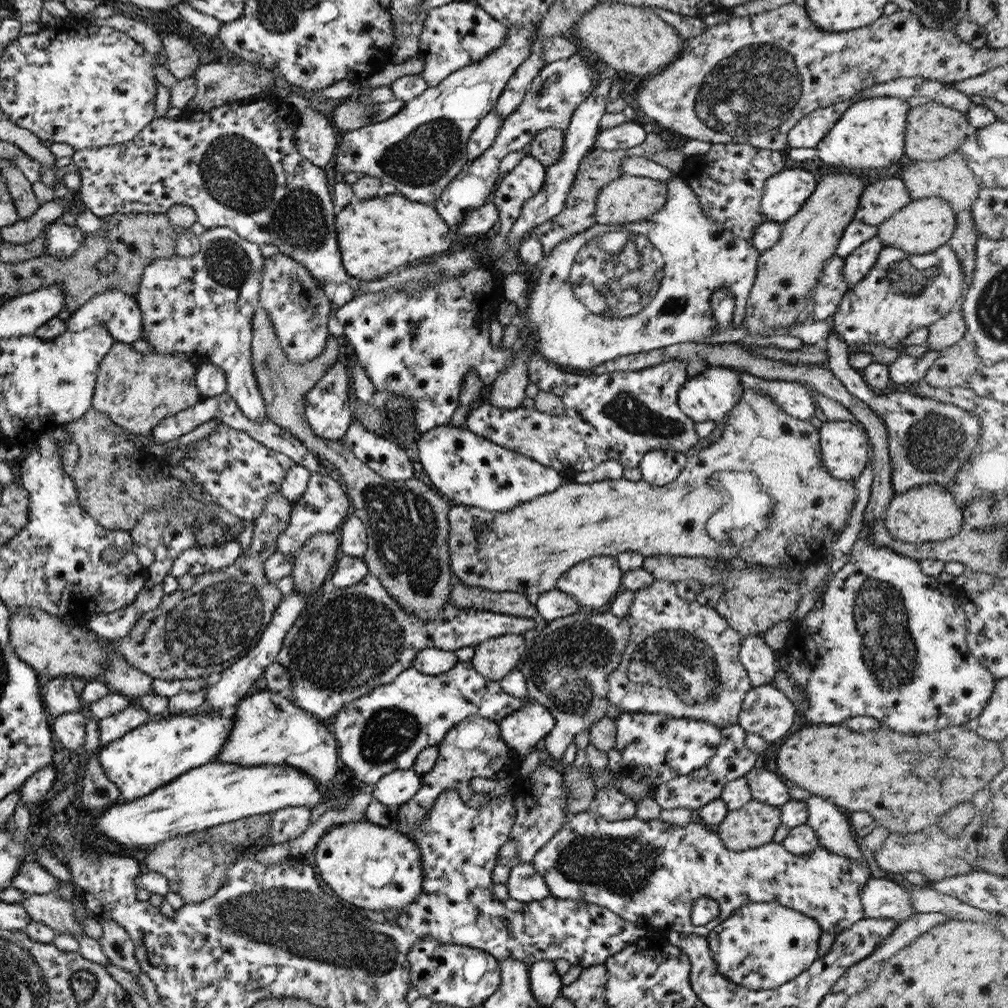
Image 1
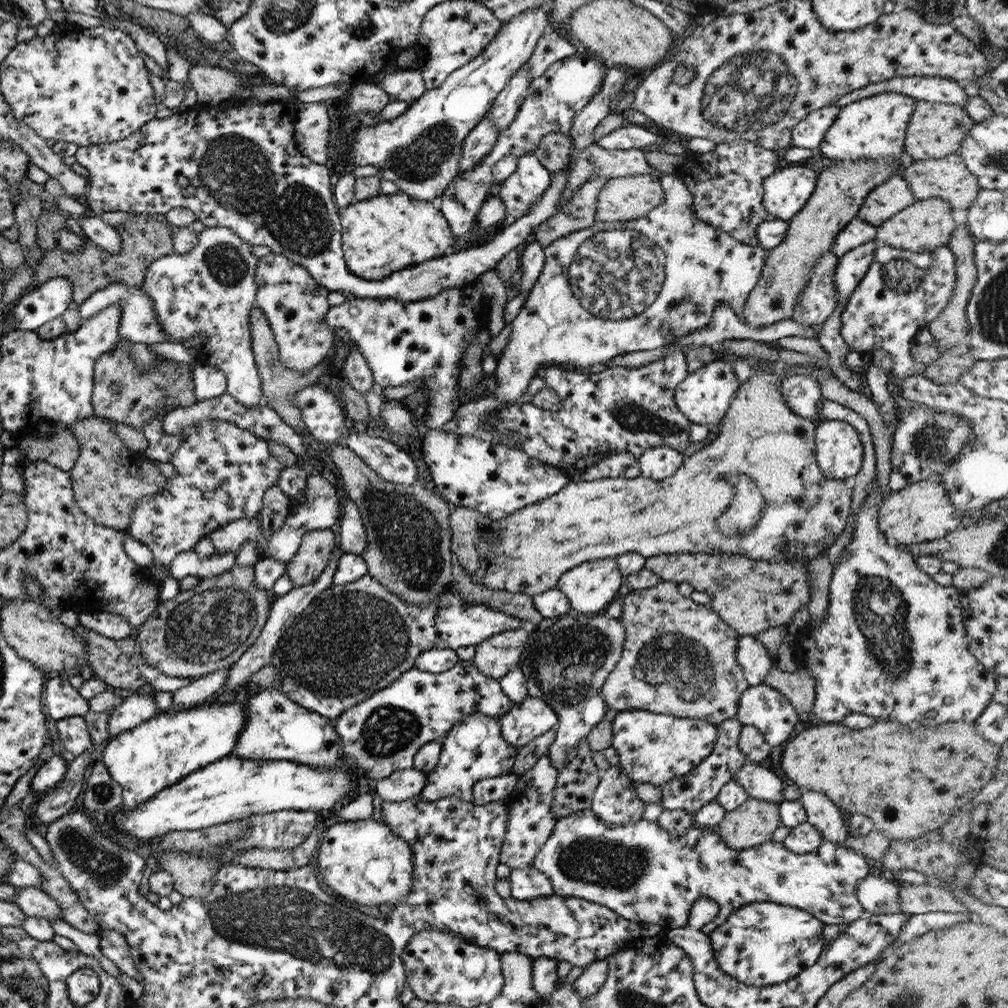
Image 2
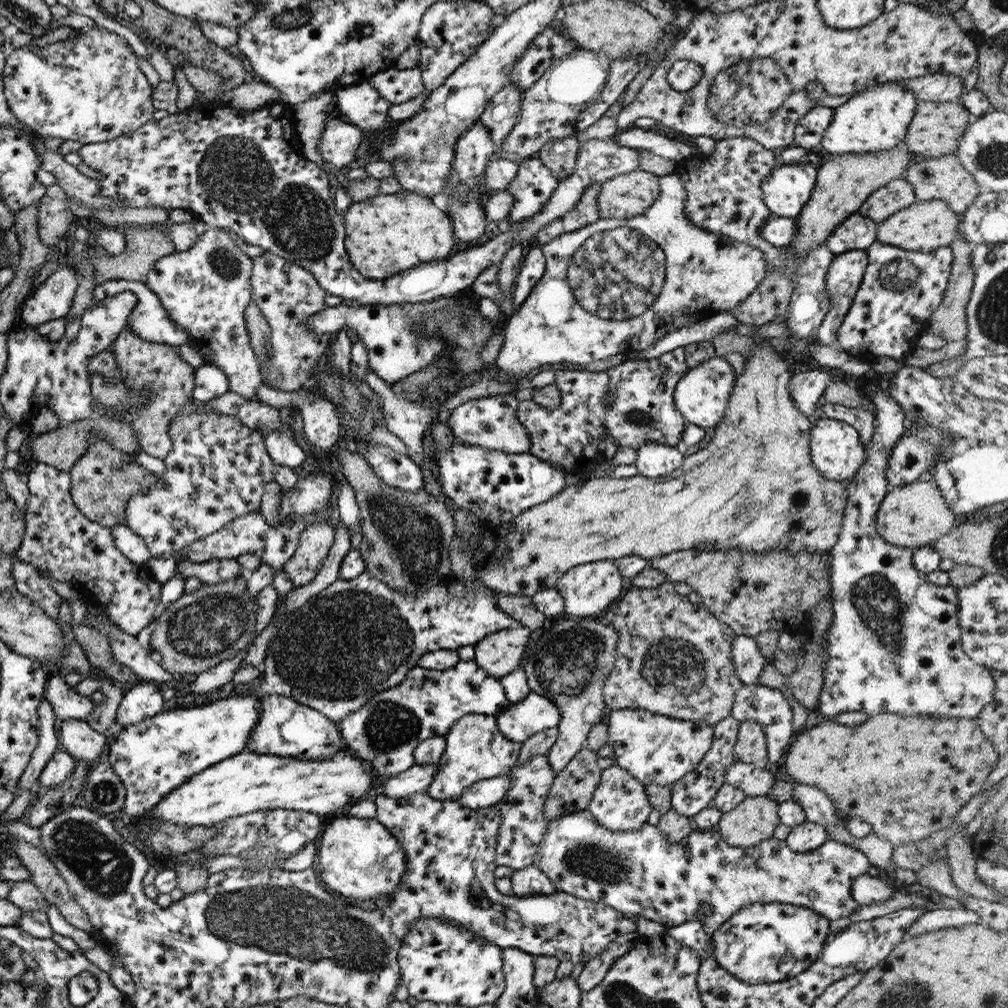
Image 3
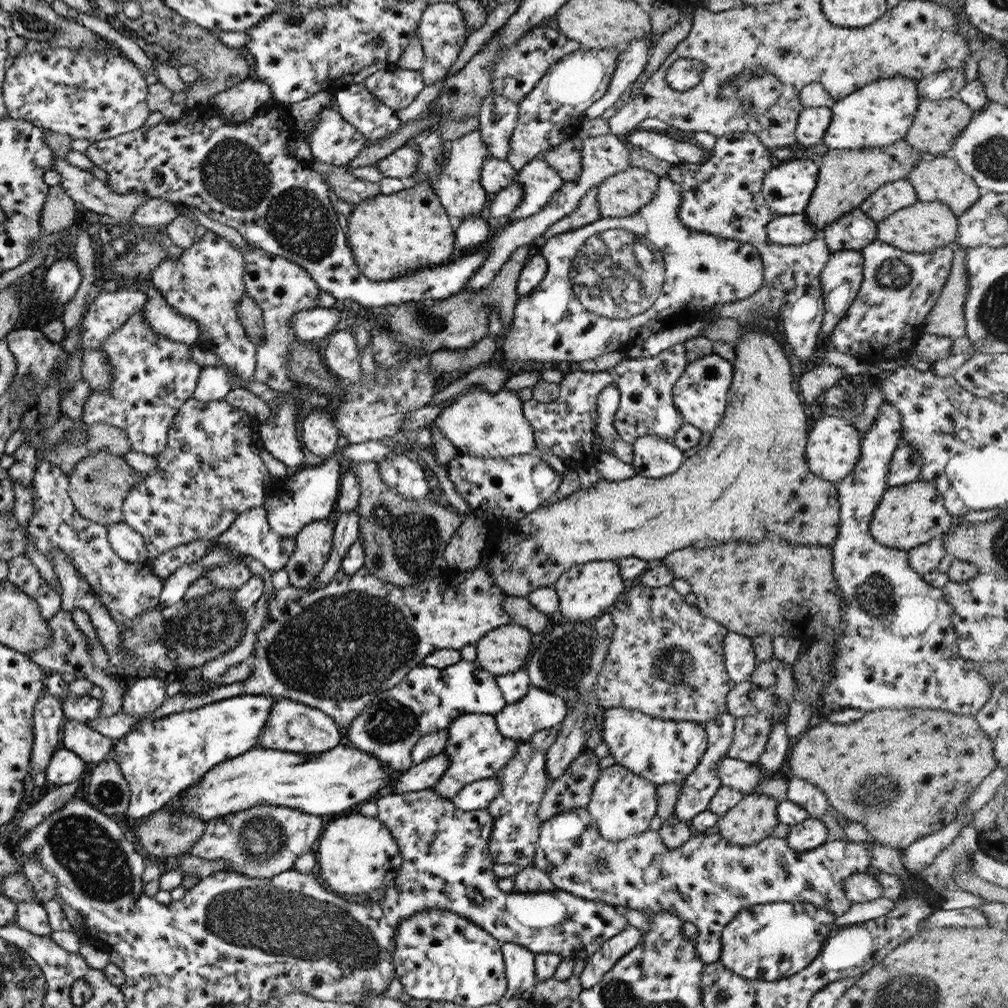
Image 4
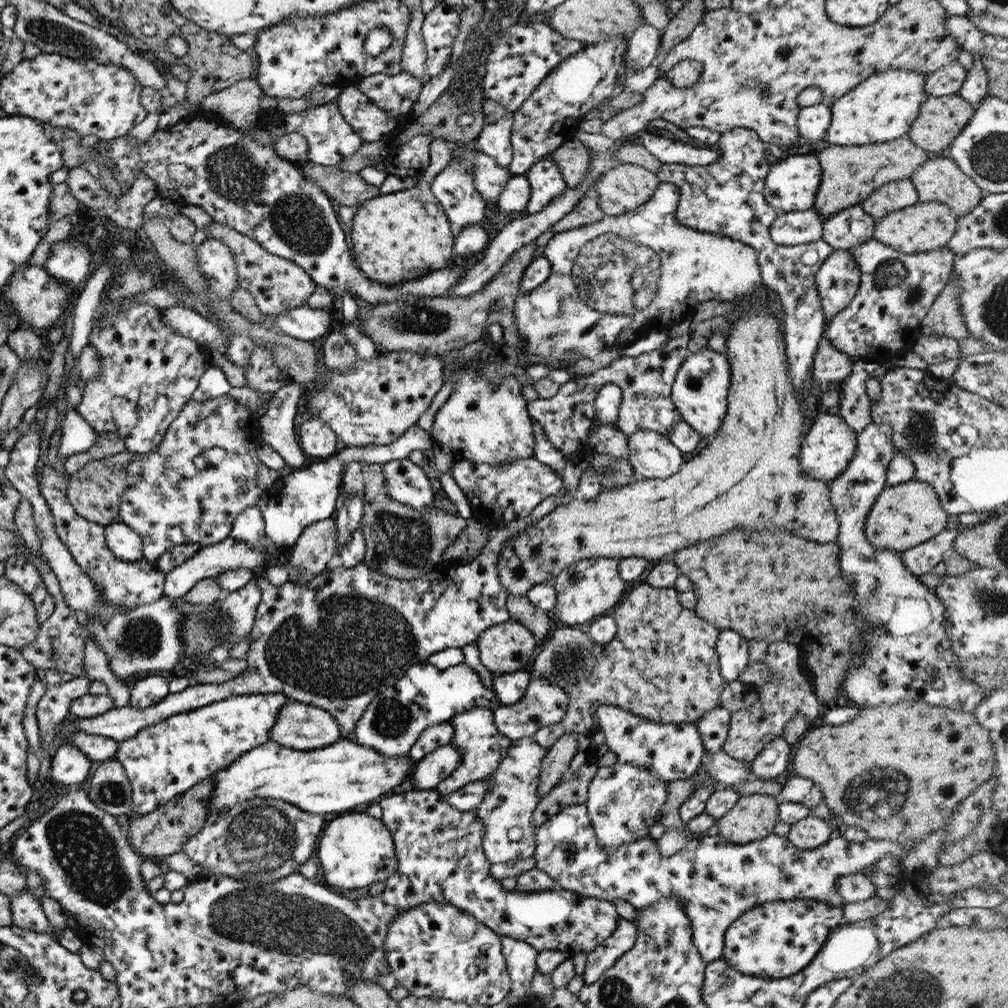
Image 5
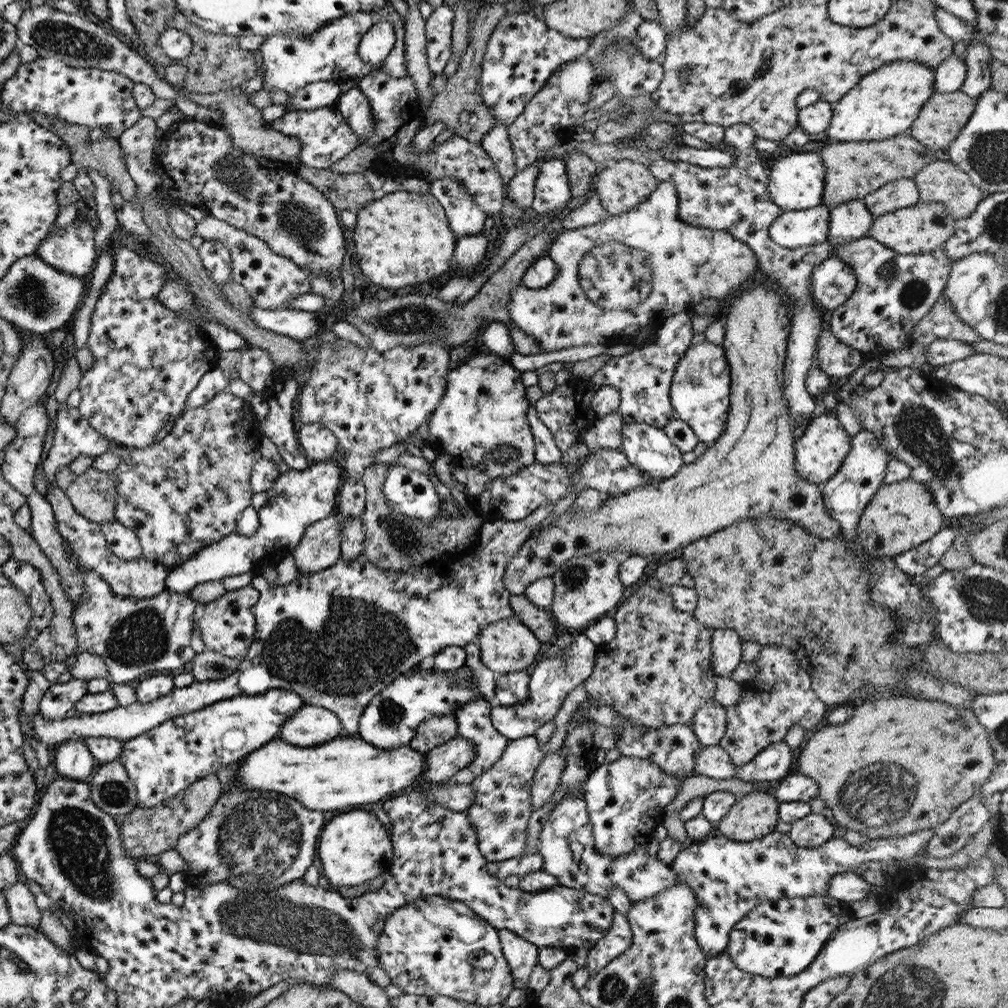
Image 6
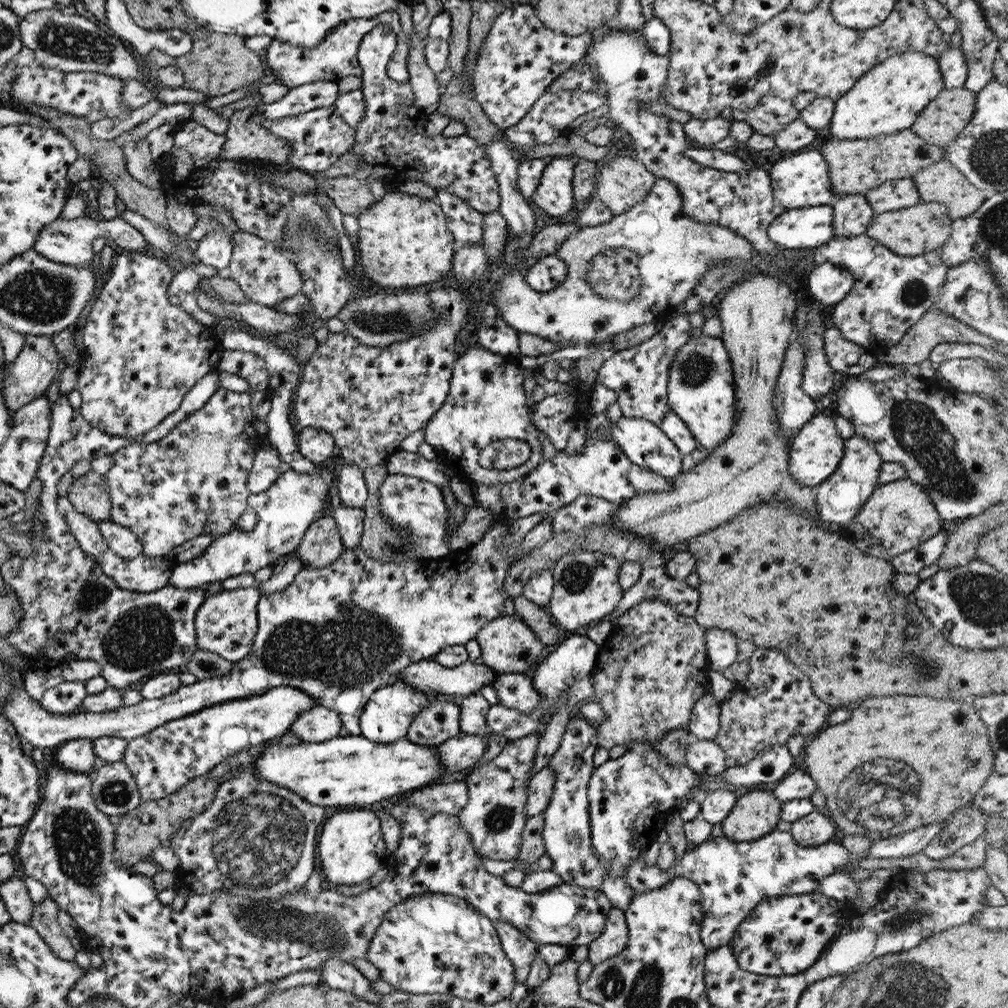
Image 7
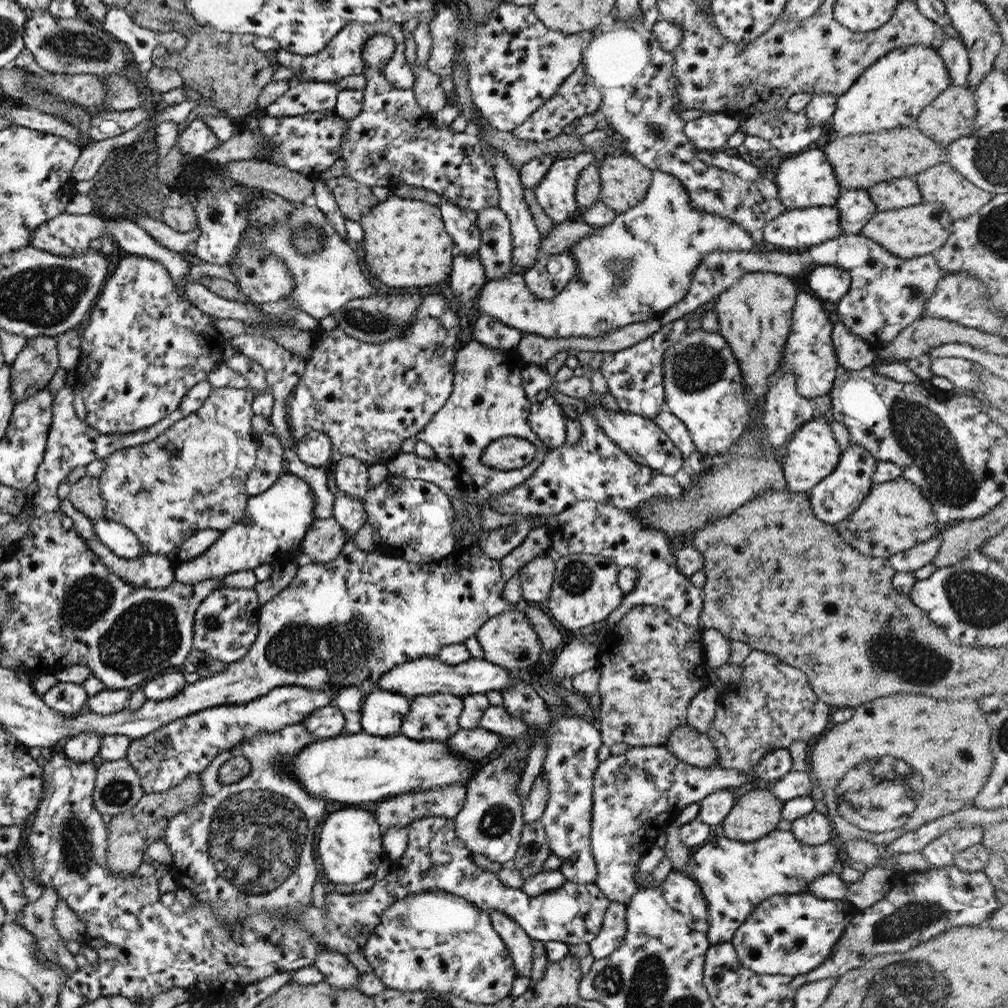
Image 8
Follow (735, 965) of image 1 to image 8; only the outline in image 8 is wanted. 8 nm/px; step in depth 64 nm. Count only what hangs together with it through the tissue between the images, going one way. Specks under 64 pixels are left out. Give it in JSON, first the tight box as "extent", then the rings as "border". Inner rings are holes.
{"extent":[729,892,858,977],"border":[[[805,892],[773,895],[754,906],[729,941],[739,963],[747,970],[756,974],[795,977],[809,973],[829,961],[835,942],[858,911],[842,899],[821,899]]]}

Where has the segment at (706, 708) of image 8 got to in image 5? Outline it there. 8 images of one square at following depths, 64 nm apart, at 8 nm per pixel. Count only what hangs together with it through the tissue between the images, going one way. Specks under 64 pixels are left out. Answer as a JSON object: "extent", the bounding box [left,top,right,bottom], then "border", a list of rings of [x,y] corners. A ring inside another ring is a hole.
{"extent":[693,705,731,753],"border":[[[719,705],[693,722],[701,736],[704,753],[713,753],[721,749],[729,732],[729,719],[731,719],[730,712]]]}

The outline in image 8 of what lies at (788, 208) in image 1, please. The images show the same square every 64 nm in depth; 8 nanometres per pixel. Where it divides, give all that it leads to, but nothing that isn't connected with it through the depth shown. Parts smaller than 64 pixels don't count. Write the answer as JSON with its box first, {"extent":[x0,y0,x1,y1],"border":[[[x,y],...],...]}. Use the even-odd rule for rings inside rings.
{"extent":[773,149,841,209],"border":[[[808,149],[783,160],[774,173],[773,184],[777,198],[789,209],[834,206],[841,189],[833,175],[833,167],[820,149]]]}

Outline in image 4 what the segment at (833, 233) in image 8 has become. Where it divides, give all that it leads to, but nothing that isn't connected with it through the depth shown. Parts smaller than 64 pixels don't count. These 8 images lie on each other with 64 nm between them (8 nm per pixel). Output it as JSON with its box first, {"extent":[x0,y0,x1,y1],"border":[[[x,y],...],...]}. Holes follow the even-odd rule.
{"extent":[765,213,818,246],"border":[[[805,213],[776,215],[765,228],[767,239],[779,246],[804,246],[818,238],[815,227],[807,221]]]}

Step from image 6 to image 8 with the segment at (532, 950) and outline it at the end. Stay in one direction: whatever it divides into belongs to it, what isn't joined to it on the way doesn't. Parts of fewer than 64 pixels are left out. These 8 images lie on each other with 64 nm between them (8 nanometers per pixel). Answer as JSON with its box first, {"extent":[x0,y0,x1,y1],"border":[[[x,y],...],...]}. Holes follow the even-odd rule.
{"extent":[488,909,533,977],"border":[[[493,909],[488,914],[493,930],[499,937],[512,960],[517,976],[529,977],[533,970],[531,940],[513,919],[505,916],[501,911]]]}

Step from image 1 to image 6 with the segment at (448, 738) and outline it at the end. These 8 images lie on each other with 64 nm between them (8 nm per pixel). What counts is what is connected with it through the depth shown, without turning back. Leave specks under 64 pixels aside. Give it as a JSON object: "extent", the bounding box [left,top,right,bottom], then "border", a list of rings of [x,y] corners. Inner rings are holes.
{"extent":[441,699,509,787],"border":[[[469,699],[465,705],[459,707],[459,709],[454,712],[455,723],[457,723],[457,735],[471,741],[471,743],[475,745],[475,758],[468,766],[465,766],[462,770],[455,772],[453,776],[441,782],[441,785],[447,787],[449,785],[470,784],[475,777],[479,776],[479,774],[487,770],[487,768],[490,768],[501,756],[509,740],[491,726],[489,718],[491,705],[492,703],[487,702],[485,699]]]}

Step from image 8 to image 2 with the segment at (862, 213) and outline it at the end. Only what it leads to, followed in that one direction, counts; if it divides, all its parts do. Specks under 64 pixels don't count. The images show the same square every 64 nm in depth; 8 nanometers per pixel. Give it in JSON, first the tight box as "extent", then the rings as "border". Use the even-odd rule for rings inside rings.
{"extent":[830,216,875,257],"border":[[[855,216],[845,223],[841,230],[837,231],[830,251],[837,257],[844,255],[852,248],[871,242],[871,240],[874,240],[875,235],[875,225],[871,225]]]}

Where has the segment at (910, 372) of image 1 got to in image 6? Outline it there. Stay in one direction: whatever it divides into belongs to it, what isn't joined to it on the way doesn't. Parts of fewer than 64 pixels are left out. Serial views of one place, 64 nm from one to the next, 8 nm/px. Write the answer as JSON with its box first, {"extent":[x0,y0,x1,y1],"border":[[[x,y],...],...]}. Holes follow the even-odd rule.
{"extent":[825,236,951,353],"border":[[[869,236],[855,239],[851,242],[831,245],[830,256],[837,256],[855,272],[855,287],[853,295],[825,316],[825,326],[839,342],[865,353],[870,350],[895,350],[905,342],[913,326],[931,305],[940,297],[950,271],[951,261],[942,248],[923,254],[895,254],[889,247]]]}

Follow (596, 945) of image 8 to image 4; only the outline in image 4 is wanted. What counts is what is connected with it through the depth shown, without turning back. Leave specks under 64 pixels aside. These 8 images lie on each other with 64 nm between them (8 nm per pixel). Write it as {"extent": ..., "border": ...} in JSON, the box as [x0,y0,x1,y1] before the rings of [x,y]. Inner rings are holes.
{"extent":[579,925,640,990],"border":[[[625,925],[619,933],[615,934],[585,959],[583,972],[579,974],[581,989],[586,990],[597,982],[613,967],[618,958],[627,954],[639,940],[640,932],[631,925]]]}

